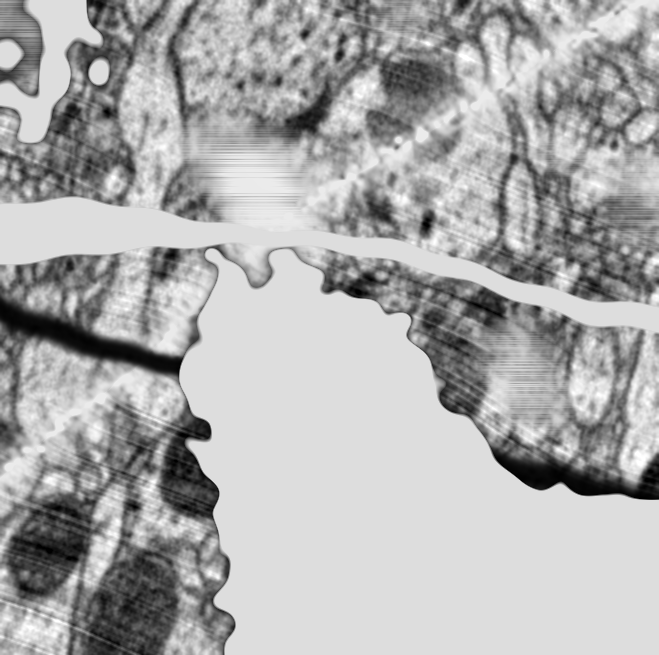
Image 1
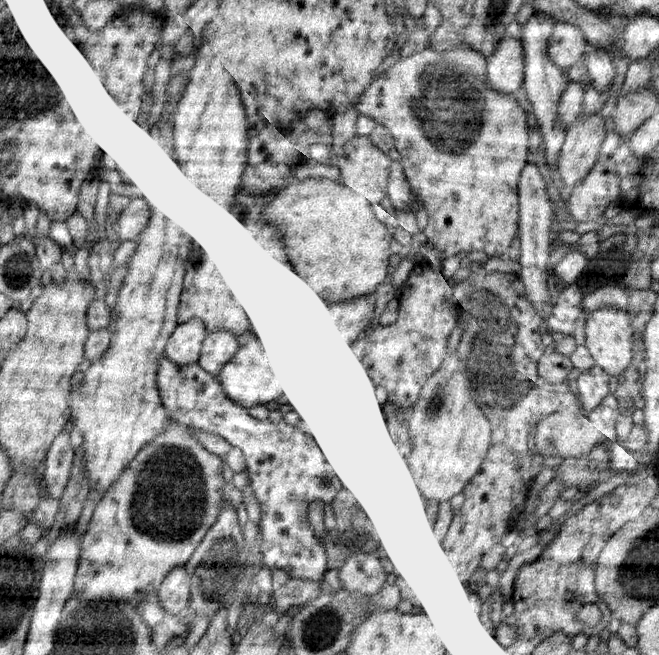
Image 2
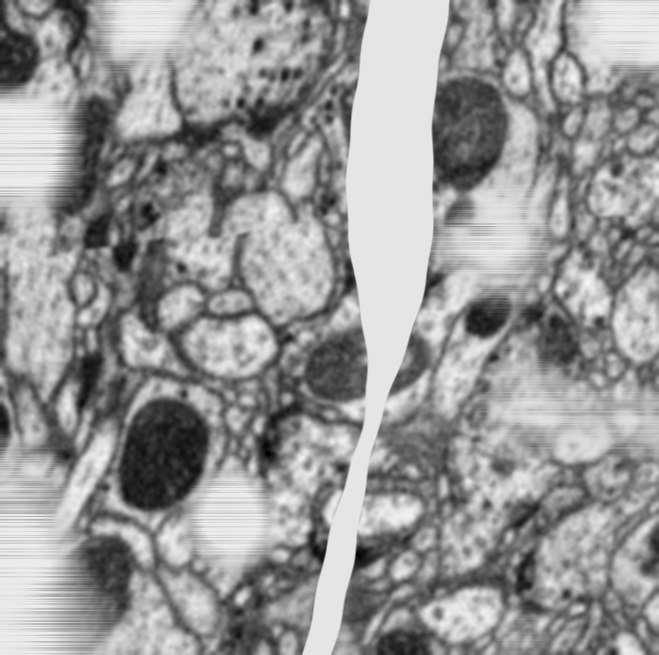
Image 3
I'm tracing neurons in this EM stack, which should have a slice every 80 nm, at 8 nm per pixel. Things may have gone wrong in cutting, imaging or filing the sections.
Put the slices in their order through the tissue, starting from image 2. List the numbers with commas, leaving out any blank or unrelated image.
2, 1, 3

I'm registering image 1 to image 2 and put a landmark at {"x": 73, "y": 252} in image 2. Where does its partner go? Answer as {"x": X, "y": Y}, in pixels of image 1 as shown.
{"x": 38, "y": 279}

